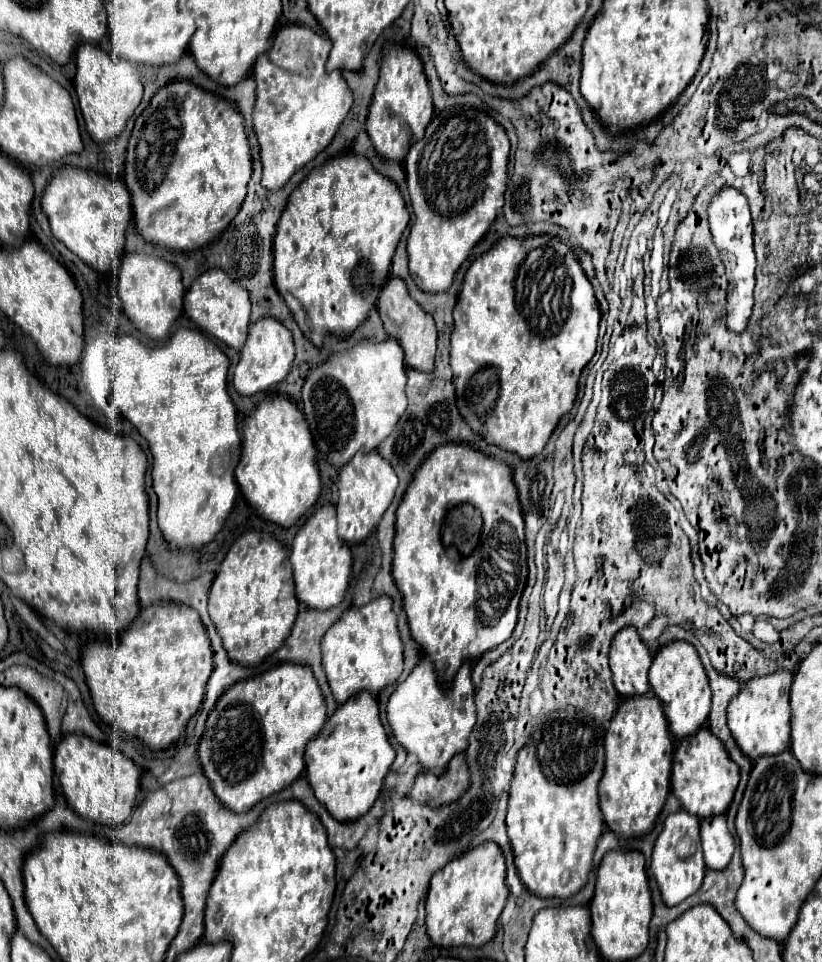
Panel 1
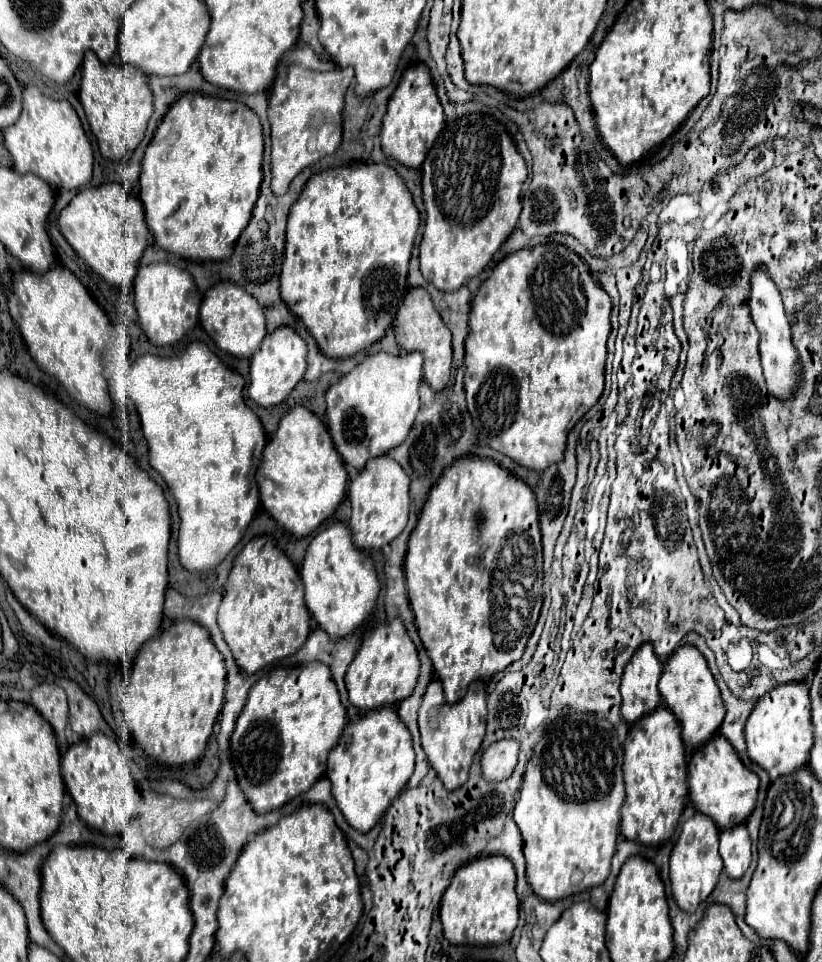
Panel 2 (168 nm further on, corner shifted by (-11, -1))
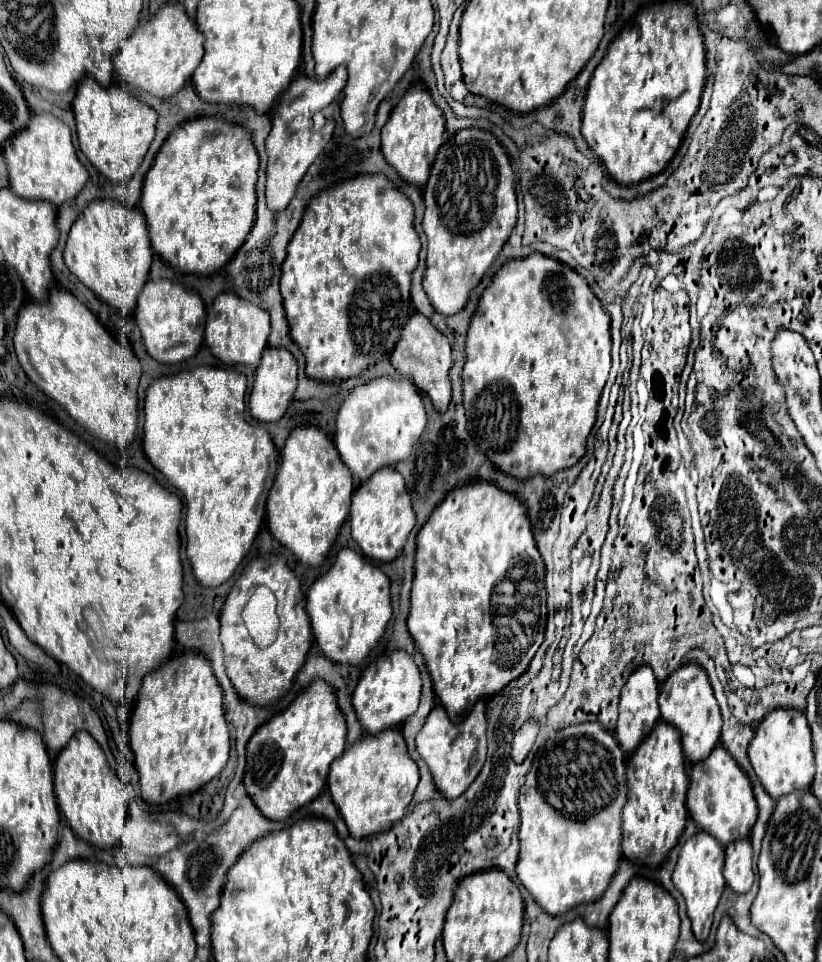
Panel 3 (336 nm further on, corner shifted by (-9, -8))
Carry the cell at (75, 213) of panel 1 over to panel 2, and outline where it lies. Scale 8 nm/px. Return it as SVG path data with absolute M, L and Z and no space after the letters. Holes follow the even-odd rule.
M113 182L103 184L99 188L89 188L83 190L81 196L75 196L67 208L61 210L59 214L59 230L67 238L67 242L73 246L73 250L109 284L117 284L123 290L133 288L133 278L139 266L139 258L147 246L147 224L145 224L145 214L143 214L143 204L141 200L132 193L125 190L123 184Z

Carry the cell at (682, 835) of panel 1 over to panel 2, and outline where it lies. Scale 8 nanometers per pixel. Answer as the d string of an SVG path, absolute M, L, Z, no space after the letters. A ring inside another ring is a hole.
M697 812L683 824L681 834L671 850L669 866L671 866L673 900L687 914L693 914L697 910L699 902L703 902L711 894L711 890L719 880L719 874L723 870L723 860L717 852L717 846L719 846L719 830L713 824L713 820L709 820L709 816Z

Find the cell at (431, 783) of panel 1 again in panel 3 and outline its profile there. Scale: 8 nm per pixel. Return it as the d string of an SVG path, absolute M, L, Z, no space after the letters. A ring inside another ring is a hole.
M533 719L523 723L523 727L517 731L515 741L513 741L513 759L515 759L515 763L521 763L527 757L527 753L531 751L533 743L535 743L537 733L539 733L539 721L533 721Z

